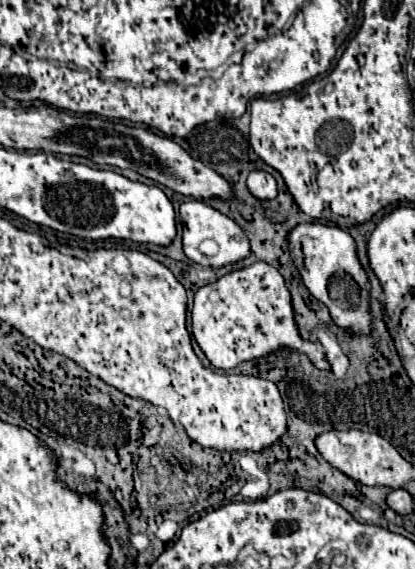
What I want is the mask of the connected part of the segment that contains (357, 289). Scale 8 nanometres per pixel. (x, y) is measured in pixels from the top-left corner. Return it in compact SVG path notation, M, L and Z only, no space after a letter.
M321 222L297 224L287 234L287 248L293 264L297 266L305 288L321 300L337 326L349 328L353 334L371 332L371 314L369 314L369 282L357 260L355 240L349 232L337 226L325 226Z

